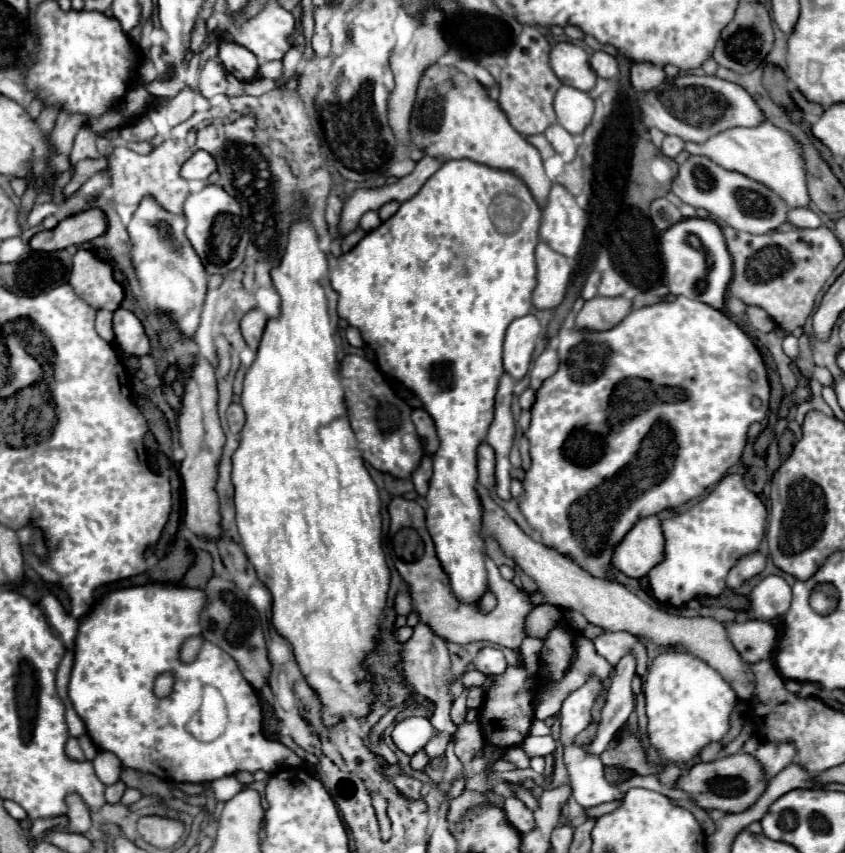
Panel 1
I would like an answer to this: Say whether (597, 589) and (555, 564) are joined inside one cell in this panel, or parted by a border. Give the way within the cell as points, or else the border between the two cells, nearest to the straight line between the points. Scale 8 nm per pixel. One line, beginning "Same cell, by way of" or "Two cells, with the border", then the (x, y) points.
Same cell, by way of (572, 586)

